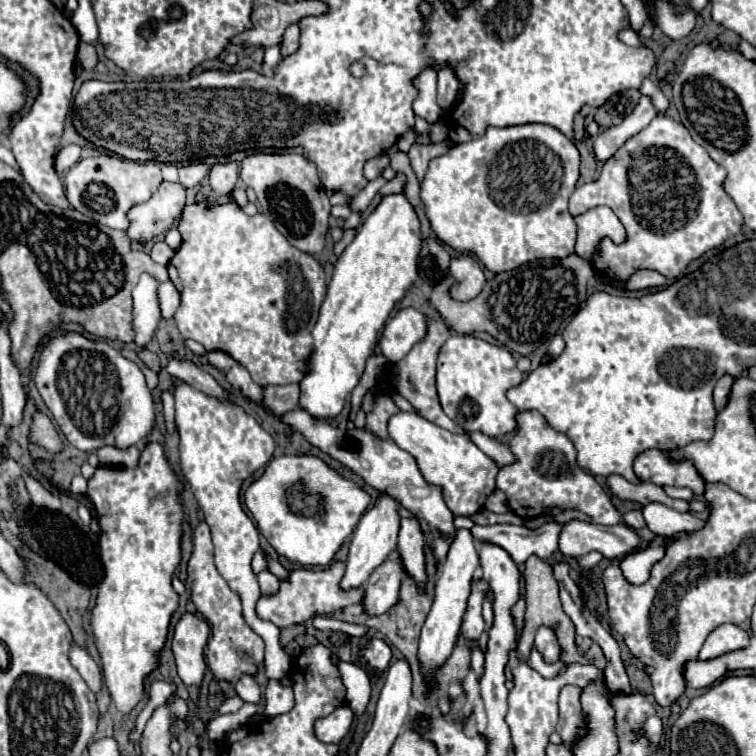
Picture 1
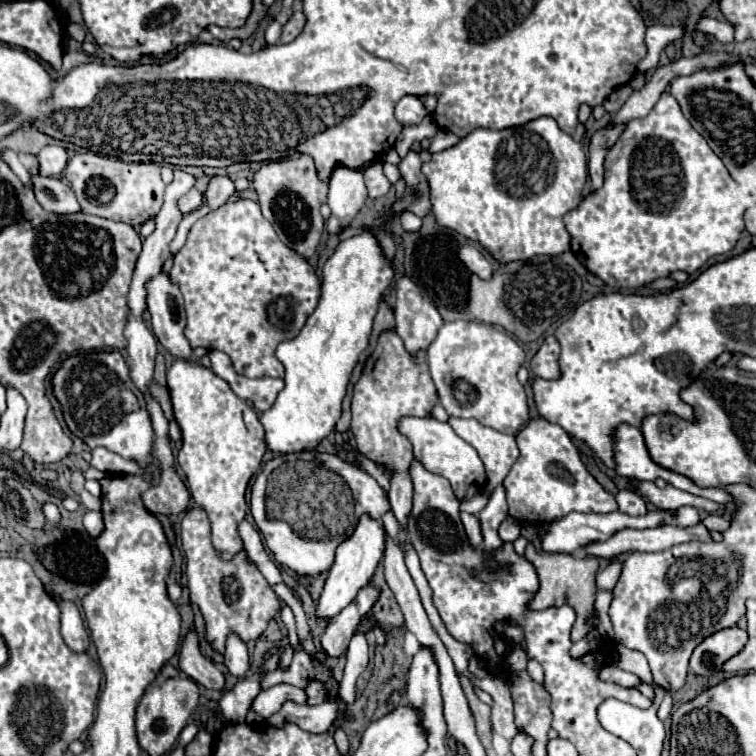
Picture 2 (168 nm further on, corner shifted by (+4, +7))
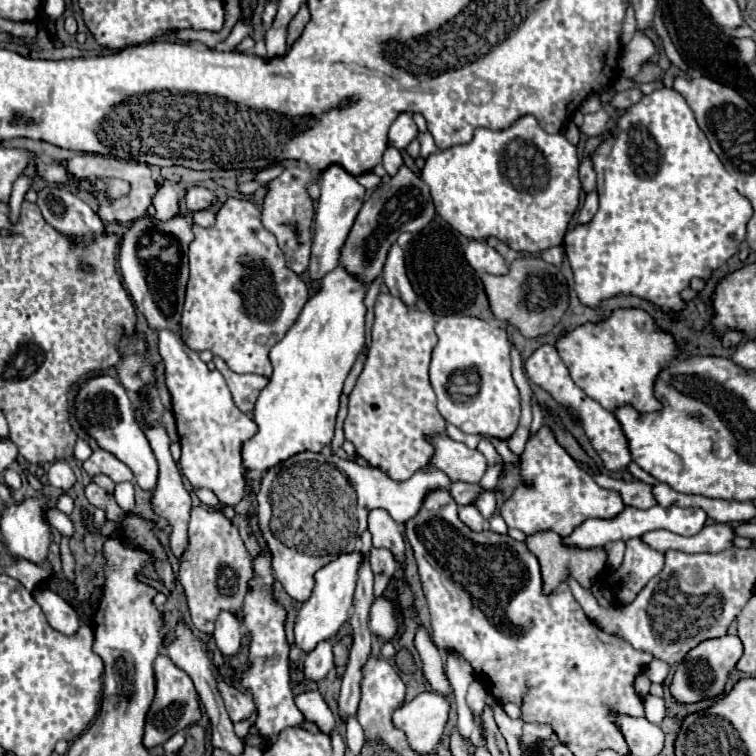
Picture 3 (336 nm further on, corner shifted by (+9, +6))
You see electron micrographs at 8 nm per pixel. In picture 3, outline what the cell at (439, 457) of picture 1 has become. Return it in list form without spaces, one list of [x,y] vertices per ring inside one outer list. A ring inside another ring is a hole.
[[[436,434],[436,436],[428,436],[428,442],[434,448],[434,454],[428,462],[428,470],[444,470],[444,474],[448,474],[448,478],[456,478],[456,482],[480,482],[480,478],[486,472],[486,460],[478,450],[470,450],[466,444],[452,440],[450,436],[444,434]]]

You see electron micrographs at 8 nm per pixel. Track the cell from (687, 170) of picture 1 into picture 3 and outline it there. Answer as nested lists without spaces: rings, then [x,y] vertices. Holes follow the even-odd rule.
[[[658,88],[630,106],[620,116],[616,132],[592,154],[592,162],[600,176],[600,208],[592,222],[576,224],[564,236],[580,302],[598,306],[604,298],[634,294],[658,304],[662,310],[682,310],[684,302],[680,300],[680,290],[688,288],[690,278],[708,278],[744,240],[746,222],[752,218],[750,201],[736,190],[734,178],[712,152],[686,100],[670,88]]]

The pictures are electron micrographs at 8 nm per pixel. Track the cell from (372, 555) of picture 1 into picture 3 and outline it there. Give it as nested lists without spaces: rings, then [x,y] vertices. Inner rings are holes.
[[[350,552],[350,554],[340,554],[336,560],[328,562],[328,566],[320,568],[316,572],[316,586],[312,596],[302,604],[298,616],[296,616],[296,626],[294,626],[294,634],[296,634],[296,644],[310,652],[320,640],[328,640],[334,638],[340,630],[340,626],[348,620],[348,610],[352,608],[352,600],[354,600],[354,588],[358,582],[358,570],[360,570],[360,558],[364,558],[364,554],[360,552]]]

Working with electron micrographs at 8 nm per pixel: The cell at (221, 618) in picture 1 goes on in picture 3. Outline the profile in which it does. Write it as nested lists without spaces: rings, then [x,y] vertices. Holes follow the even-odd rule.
[[[200,504],[192,508],[188,524],[188,550],[180,558],[178,580],[186,592],[192,624],[206,634],[214,632],[214,622],[220,610],[228,610],[242,620],[240,606],[248,592],[248,580],[252,578],[252,556],[248,554],[238,528],[220,512]]]

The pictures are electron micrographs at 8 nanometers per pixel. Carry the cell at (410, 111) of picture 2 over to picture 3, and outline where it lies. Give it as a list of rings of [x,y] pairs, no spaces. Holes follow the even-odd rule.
[[[404,112],[404,114],[398,114],[398,118],[392,122],[388,140],[390,140],[390,146],[402,150],[416,138],[416,134],[418,134],[418,130],[416,130],[412,116],[408,112]]]

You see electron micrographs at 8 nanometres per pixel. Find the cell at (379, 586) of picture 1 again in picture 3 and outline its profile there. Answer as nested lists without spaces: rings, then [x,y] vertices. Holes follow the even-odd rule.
[[[320,642],[316,650],[308,652],[308,658],[304,662],[304,676],[306,680],[322,680],[330,670],[334,668],[332,662],[332,642]]]

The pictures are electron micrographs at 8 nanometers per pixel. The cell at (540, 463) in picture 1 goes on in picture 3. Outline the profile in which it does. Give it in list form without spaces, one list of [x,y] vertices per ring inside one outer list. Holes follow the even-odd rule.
[[[542,426],[528,440],[518,468],[520,482],[500,508],[500,514],[506,520],[508,528],[522,530],[524,534],[554,530],[560,536],[566,536],[576,524],[586,518],[614,518],[624,508],[620,494],[598,486],[594,478],[582,470],[578,462],[558,444],[548,426]],[[524,482],[532,482],[532,486],[524,486]]]

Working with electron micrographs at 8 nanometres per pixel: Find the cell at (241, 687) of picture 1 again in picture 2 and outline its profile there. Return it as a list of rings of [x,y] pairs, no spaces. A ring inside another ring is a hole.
[[[229,633],[227,637],[227,647],[223,653],[225,665],[231,671],[231,675],[245,675],[245,671],[249,669],[249,653],[247,653],[247,645],[245,641],[241,641],[235,633]]]

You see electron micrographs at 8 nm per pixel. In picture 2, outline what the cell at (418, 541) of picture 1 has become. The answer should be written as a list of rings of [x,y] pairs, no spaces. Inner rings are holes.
[[[391,329],[383,331],[379,335],[375,353],[367,359],[363,375],[359,377],[355,391],[353,391],[351,431],[355,437],[357,449],[373,463],[391,471],[389,501],[393,505],[395,517],[403,525],[407,525],[411,497],[413,497],[413,483],[409,475],[409,465],[413,461],[413,445],[405,435],[399,433],[399,421],[409,415],[411,417],[431,417],[431,411],[437,405],[437,401],[439,397],[437,397],[435,383],[429,375],[425,351],[411,355],[403,347],[403,339],[395,331]]]

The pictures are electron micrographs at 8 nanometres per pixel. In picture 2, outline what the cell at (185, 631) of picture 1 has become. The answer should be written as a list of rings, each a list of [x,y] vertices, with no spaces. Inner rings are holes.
[[[189,631],[183,641],[179,669],[193,681],[201,683],[205,689],[221,691],[225,687],[225,675],[199,653],[199,637],[195,631]]]

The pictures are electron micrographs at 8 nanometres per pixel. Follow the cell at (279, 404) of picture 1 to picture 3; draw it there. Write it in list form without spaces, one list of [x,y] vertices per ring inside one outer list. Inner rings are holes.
[[[214,356],[214,364],[216,364],[216,370],[226,378],[236,406],[242,412],[250,414],[254,410],[260,390],[266,388],[268,378],[264,378],[260,374],[236,374],[226,366],[226,362],[220,356]]]

